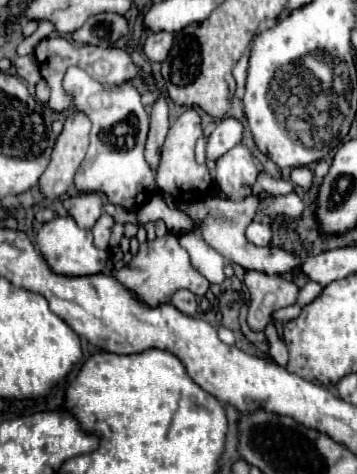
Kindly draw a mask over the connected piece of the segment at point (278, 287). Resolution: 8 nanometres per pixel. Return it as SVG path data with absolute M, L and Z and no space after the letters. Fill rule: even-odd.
M248 270L244 284L250 292L248 326L252 330L264 330L274 310L296 302L298 286L282 276L268 276L264 272Z

